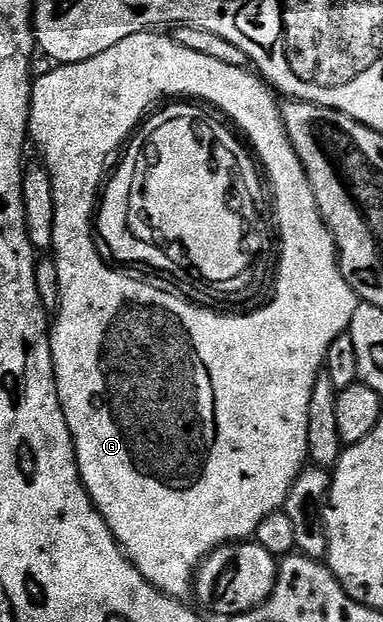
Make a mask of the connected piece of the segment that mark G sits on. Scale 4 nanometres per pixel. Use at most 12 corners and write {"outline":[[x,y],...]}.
{"outline":[[254,71],[31,85],[59,401],[192,595],[361,301]]}

